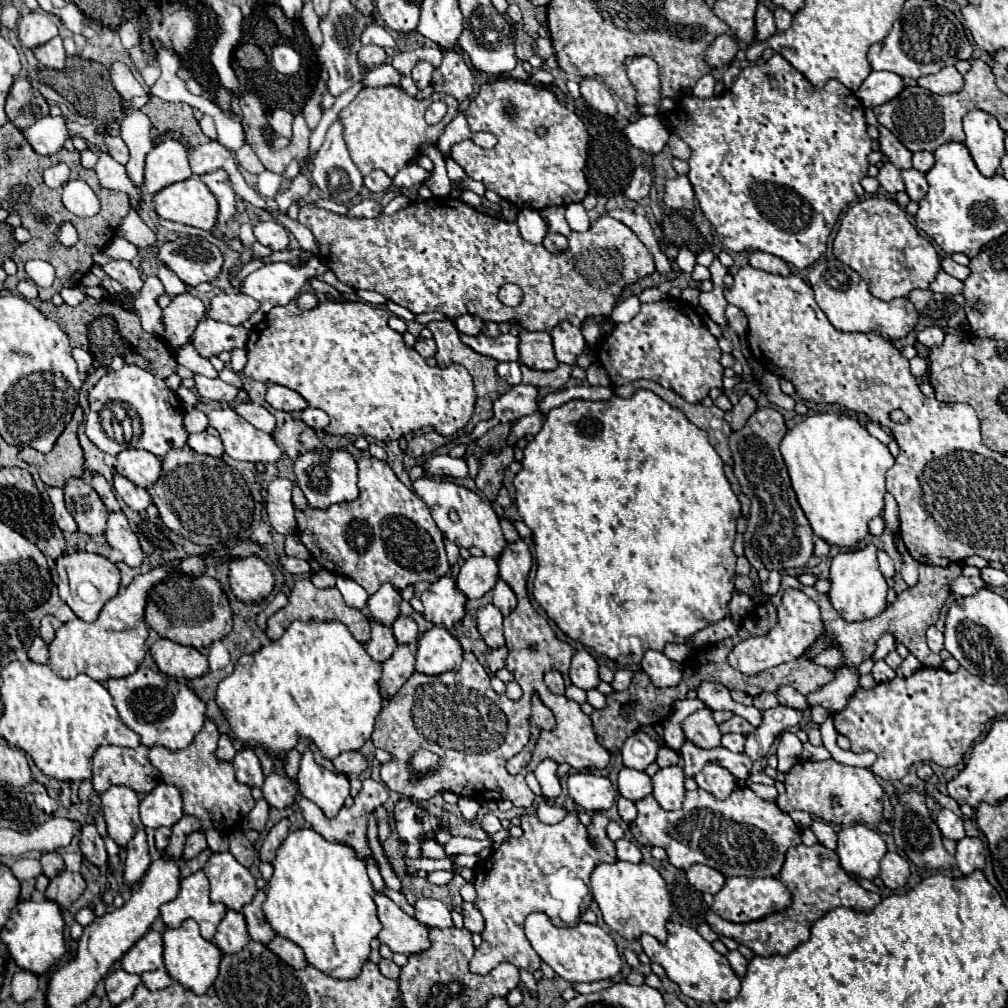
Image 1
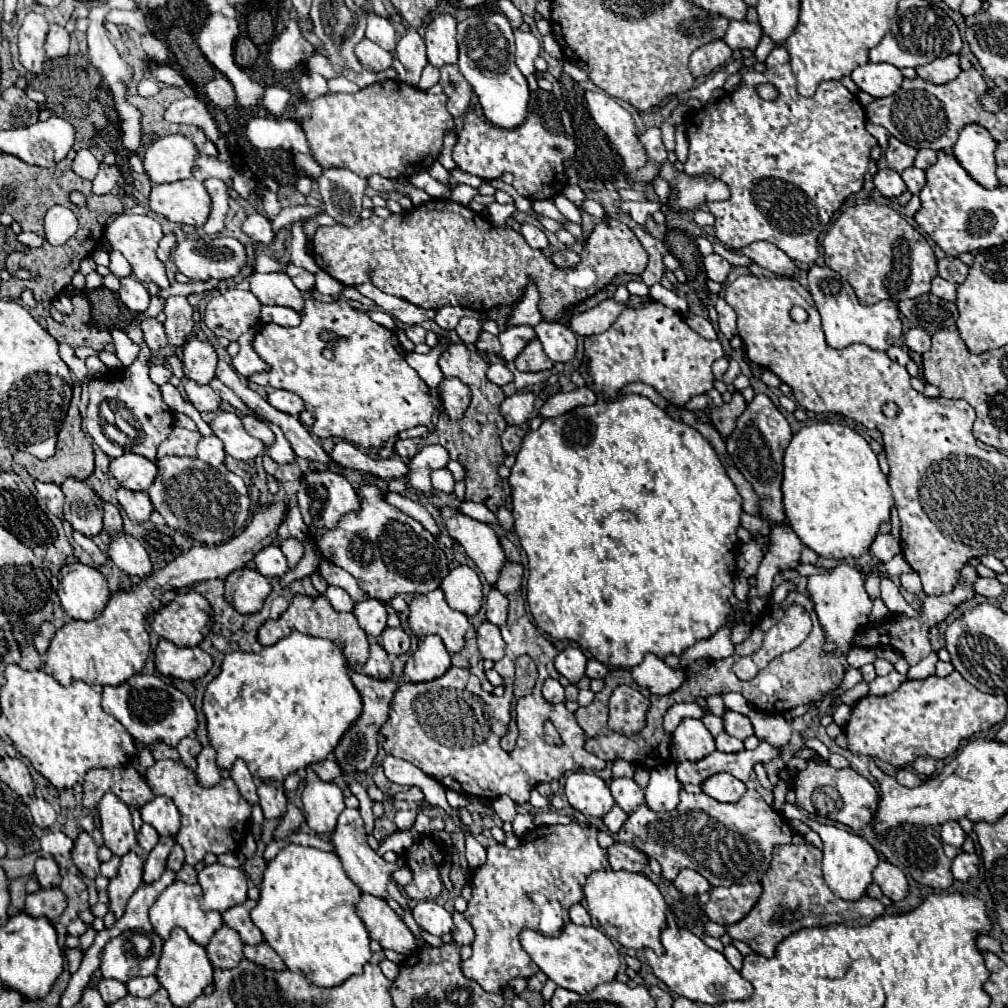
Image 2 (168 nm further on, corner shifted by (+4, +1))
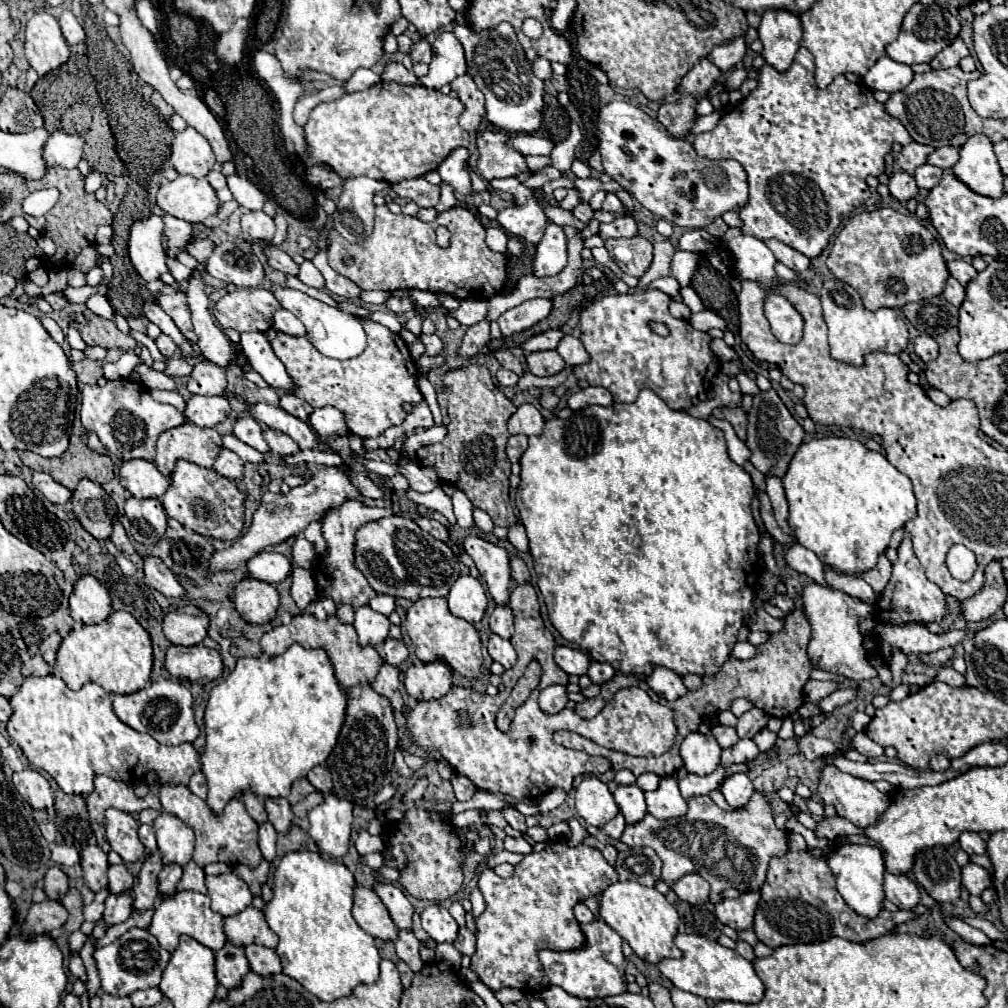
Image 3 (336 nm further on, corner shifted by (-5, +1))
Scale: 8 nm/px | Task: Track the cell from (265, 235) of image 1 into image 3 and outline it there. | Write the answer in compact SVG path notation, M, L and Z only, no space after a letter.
M262 210L260 212L248 212L246 216L242 216L242 230L244 230L246 238L272 240L274 232L276 232L276 224Z

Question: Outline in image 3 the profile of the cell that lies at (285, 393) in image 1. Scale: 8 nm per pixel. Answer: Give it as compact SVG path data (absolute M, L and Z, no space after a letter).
M282 394L280 396L280 408L284 408L288 414L292 414L292 416L304 420L304 422L308 420L308 416L314 410L306 400L302 400L302 398L294 396L294 394Z

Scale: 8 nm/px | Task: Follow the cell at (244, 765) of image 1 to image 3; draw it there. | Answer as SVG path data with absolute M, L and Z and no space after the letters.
M246 790L246 792L242 794L242 802L246 804L248 814L250 814L258 824L266 822L266 810L264 810L264 802L262 802L260 796L256 796L252 790Z

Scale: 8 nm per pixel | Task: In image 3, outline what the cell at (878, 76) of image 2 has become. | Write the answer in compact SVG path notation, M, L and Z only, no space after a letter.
M888 56L876 60L876 64L864 76L864 82L870 90L882 90L888 94L904 90L912 82L912 68L900 62L894 62Z

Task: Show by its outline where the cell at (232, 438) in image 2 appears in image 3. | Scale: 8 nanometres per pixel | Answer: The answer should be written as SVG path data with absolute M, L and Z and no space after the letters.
M242 416L234 424L234 436L244 444L256 448L258 452L270 452L266 440L262 438L262 428L252 416Z

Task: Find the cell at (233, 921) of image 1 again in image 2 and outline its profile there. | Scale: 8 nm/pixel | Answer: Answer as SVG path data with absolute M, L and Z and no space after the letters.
M229 926L219 928L213 934L211 942L205 946L205 950L213 968L221 968L221 970L235 968L235 964L239 964L239 960L243 958L243 942L239 934Z

